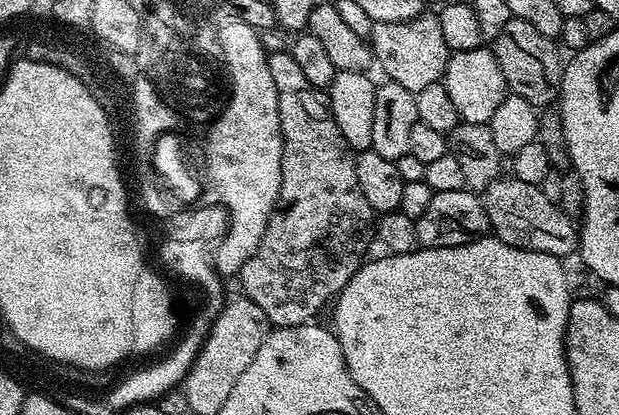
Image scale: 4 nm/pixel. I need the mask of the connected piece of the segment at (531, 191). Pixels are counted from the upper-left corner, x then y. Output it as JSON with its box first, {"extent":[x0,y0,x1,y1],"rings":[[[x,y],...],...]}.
{"extent":[484,177,580,257],"rings":[[[500,177],[486,188],[484,202],[490,231],[508,245],[559,257],[567,257],[578,251],[580,231],[575,220],[566,216],[558,204],[548,201],[539,184],[513,177]]]}

